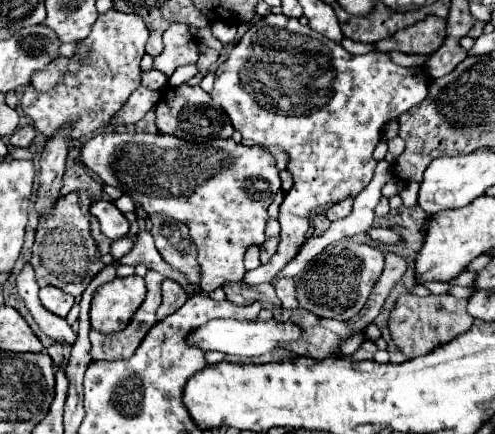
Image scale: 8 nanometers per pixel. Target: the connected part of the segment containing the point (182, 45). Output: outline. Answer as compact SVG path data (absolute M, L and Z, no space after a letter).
M171 24L163 34L163 52L155 56L153 68L171 76L183 64L197 62L197 40L189 34L185 24Z

